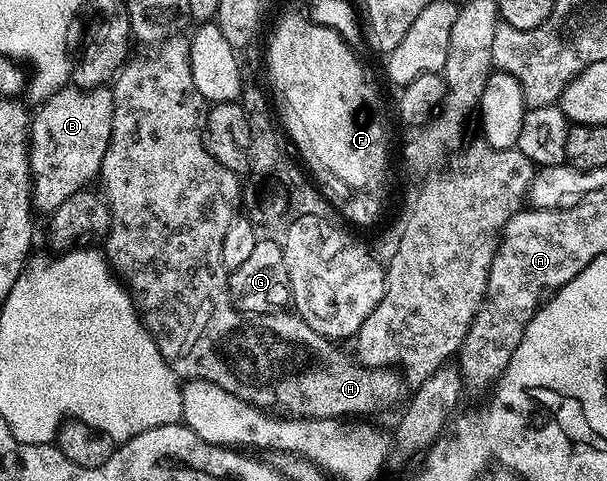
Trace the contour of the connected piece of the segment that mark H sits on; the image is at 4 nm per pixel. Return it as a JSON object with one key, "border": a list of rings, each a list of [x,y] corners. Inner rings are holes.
{"border":[[[175,37],[166,40],[157,48],[155,55],[147,59],[131,58],[118,71],[112,83],[114,93],[114,117],[112,119],[112,137],[108,141],[108,149],[104,153],[102,170],[100,172],[101,190],[110,207],[110,231],[104,237],[104,254],[110,260],[111,267],[120,276],[123,284],[128,288],[134,306],[140,312],[142,324],[156,341],[164,361],[173,369],[179,380],[189,381],[199,379],[208,381],[212,385],[220,385],[220,389],[228,389],[236,397],[248,401],[254,407],[260,407],[267,413],[277,413],[291,419],[341,419],[343,417],[374,417],[377,411],[386,411],[394,407],[402,399],[406,387],[402,384],[403,376],[397,375],[393,366],[368,367],[359,362],[353,354],[341,351],[339,344],[332,339],[326,339],[320,333],[313,331],[297,313],[287,313],[282,309],[275,309],[265,313],[243,313],[234,305],[230,298],[230,276],[224,265],[224,233],[228,233],[228,225],[240,211],[240,179],[233,175],[224,165],[212,157],[206,147],[206,113],[208,104],[206,98],[196,89],[192,81],[192,65],[190,64],[190,44],[185,38]]]}

